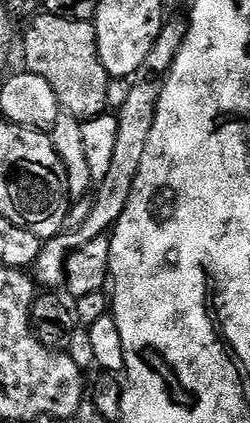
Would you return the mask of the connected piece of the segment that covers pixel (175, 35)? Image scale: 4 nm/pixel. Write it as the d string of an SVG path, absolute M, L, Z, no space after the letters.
M170 18L166 22L151 53L147 53L147 61L143 61L143 65L139 65L139 69L131 76L131 93L127 101L122 107L116 108L119 134L115 140L113 159L107 177L103 177L103 181L96 184L92 192L93 204L87 221L74 231L65 231L56 235L54 239L46 239L42 242L41 252L33 266L34 278L41 287L43 285L45 289L60 288L65 282L65 266L71 253L83 249L83 245L95 241L101 235L109 235L117 226L123 209L127 209L131 189L135 189L135 177L139 177L139 165L143 165L143 152L147 150L147 140L151 138L151 129L155 126L159 97L163 97L165 82L185 40L187 23L184 18L181 19Z

